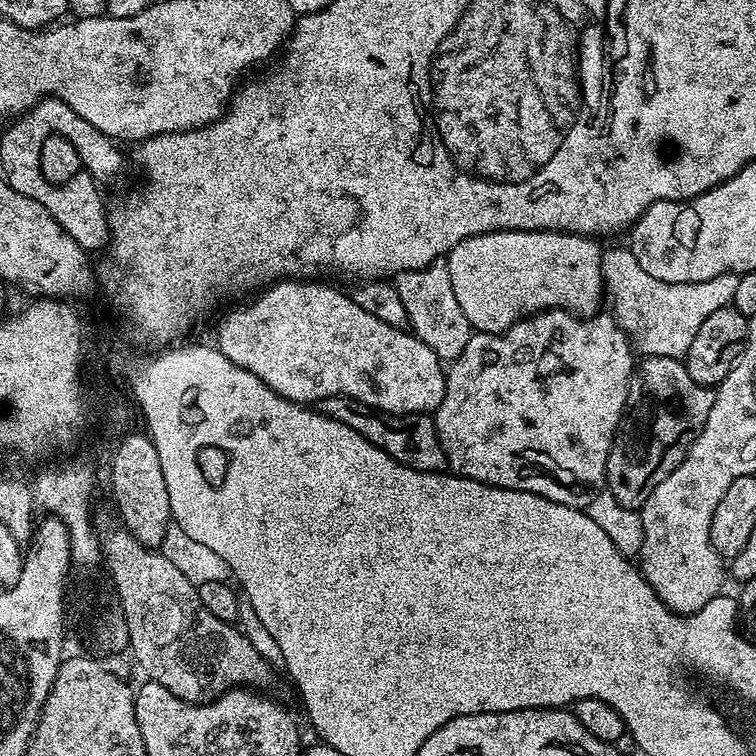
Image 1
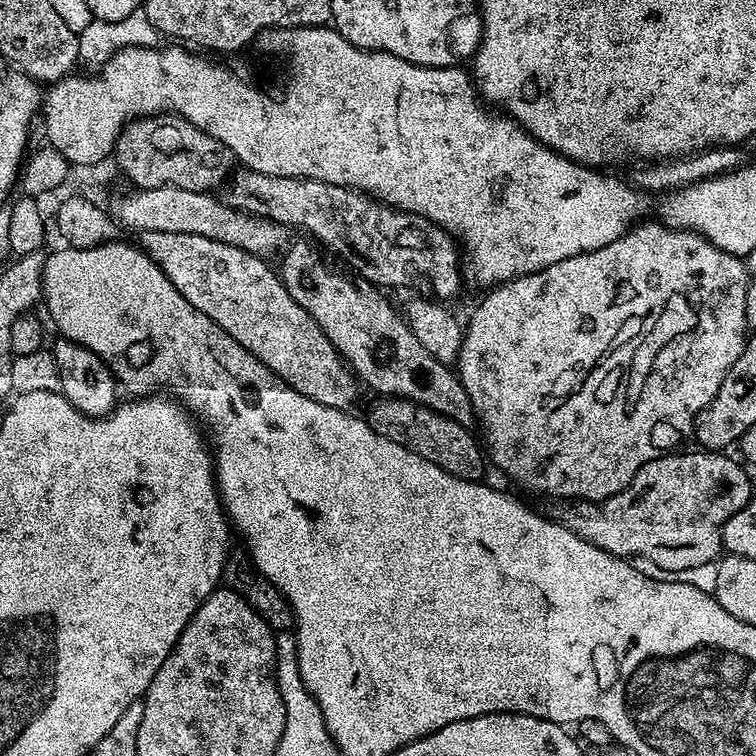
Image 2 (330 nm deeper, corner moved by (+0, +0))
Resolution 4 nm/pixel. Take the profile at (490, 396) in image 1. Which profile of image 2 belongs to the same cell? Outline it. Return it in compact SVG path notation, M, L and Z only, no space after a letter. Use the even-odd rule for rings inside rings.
M659 222L644 223L637 223L610 242L610 246L602 246L602 250L590 250L586 254L554 262L554 266L546 266L546 270L497 284L473 310L463 329L464 340L454 368L470 398L475 419L478 424L480 420L480 428L484 431L482 440L486 445L487 459L491 463L493 460L510 479L548 496L561 496L564 502L608 500L627 488L646 462L679 449L683 445L680 443L693 435L696 417L718 394L730 366L738 362L750 335L746 322L746 290L750 275L745 261L718 250L718 246L697 232L683 232L680 228L669 228Z

